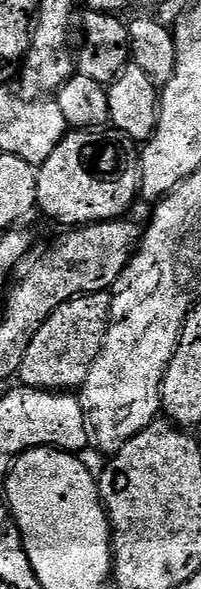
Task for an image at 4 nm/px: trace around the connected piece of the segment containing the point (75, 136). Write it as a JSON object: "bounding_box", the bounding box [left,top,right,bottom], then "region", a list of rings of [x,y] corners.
{"bounding_box":[37,127,141,227],"region":[[[112,127],[100,131],[78,129],[66,132],[59,147],[51,151],[51,159],[37,169],[37,209],[45,212],[51,220],[65,225],[61,227],[84,227],[98,221],[115,221],[128,214],[125,212],[132,207],[133,200],[138,200],[140,188],[141,154],[138,142]]]}

